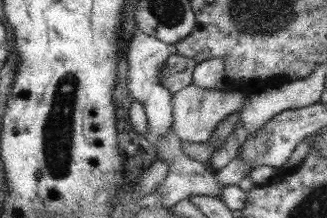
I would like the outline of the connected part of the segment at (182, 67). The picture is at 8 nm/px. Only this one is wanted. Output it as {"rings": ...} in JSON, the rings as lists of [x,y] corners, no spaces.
{"rings":[[[171,54],[162,67],[161,84],[168,88],[171,94],[186,89],[194,80],[194,70],[197,65],[196,60]]]}

